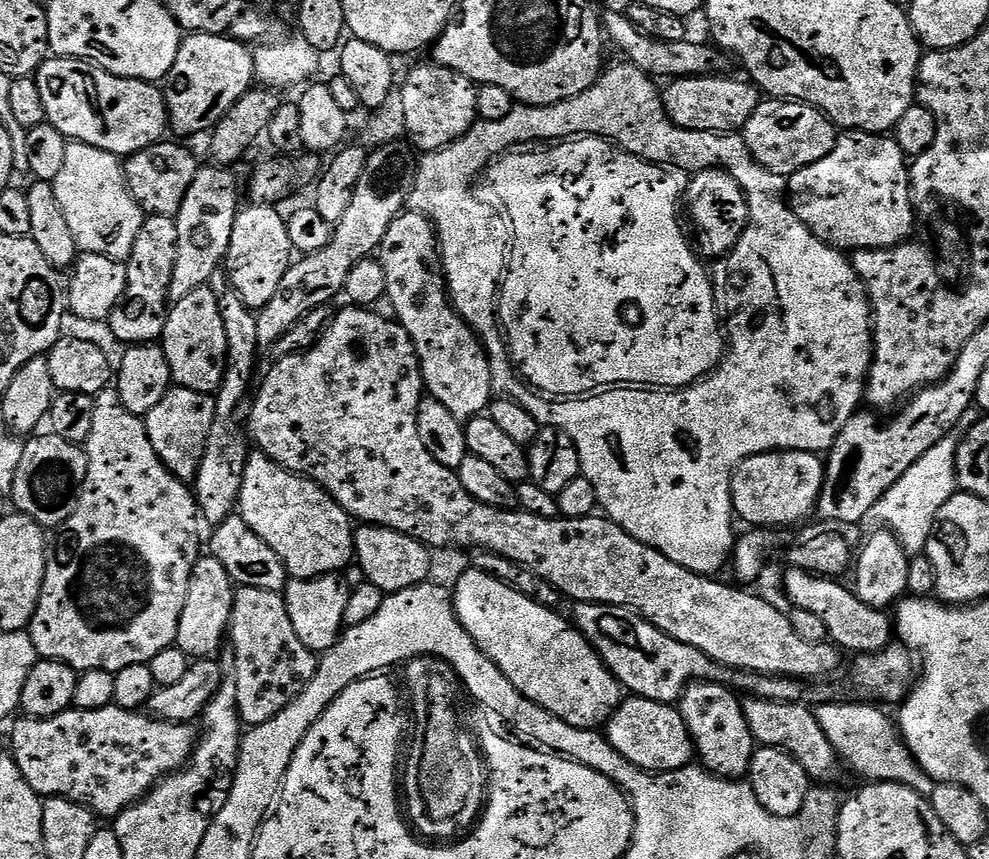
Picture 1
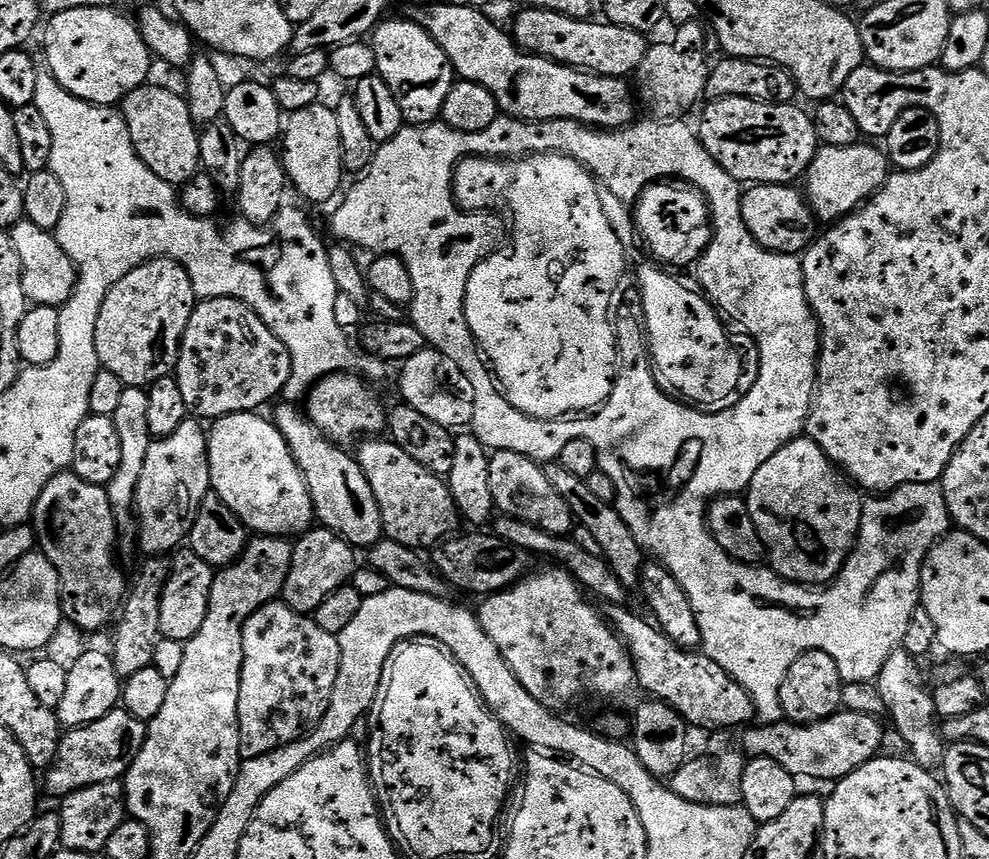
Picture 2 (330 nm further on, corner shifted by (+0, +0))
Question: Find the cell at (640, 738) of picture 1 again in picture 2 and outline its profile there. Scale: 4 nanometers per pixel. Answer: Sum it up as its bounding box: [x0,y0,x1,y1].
[738,710,884,782]

